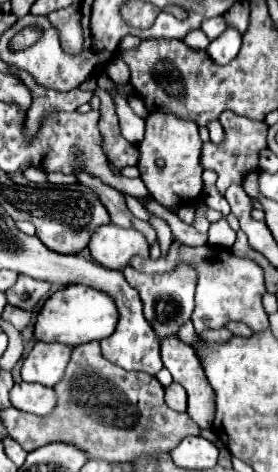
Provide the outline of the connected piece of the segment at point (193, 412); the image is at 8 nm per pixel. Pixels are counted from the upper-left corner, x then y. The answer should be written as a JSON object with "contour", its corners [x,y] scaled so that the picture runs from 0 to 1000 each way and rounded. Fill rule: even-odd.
{"contour":[[[601,714],[601,722],[579,727],[579,761],[615,786],[622,807],[651,811],[680,837],[673,879],[723,909],[759,909],[773,883],[773,841],[694,735],[665,731],[644,714]]]}

